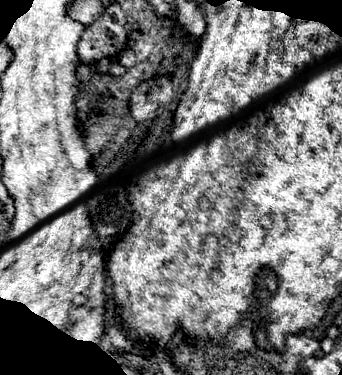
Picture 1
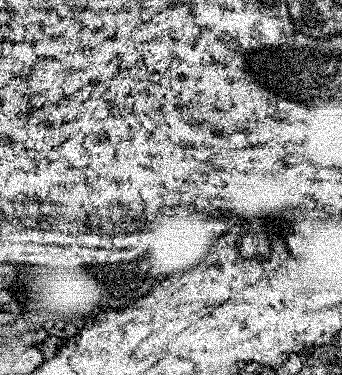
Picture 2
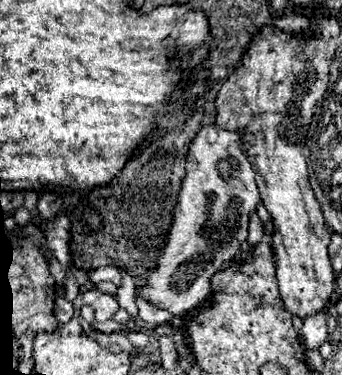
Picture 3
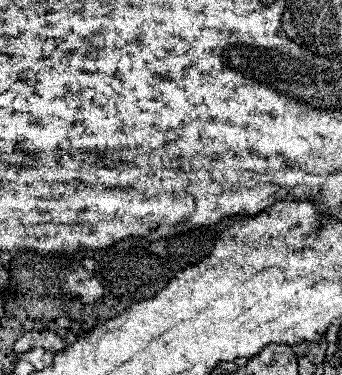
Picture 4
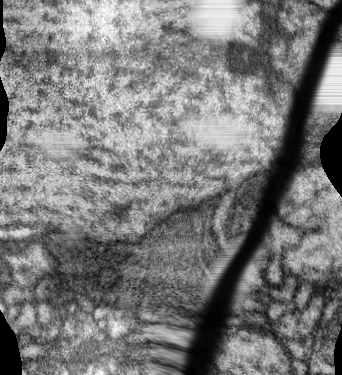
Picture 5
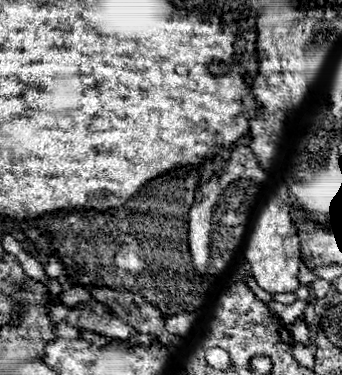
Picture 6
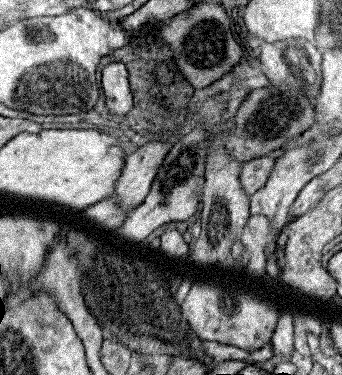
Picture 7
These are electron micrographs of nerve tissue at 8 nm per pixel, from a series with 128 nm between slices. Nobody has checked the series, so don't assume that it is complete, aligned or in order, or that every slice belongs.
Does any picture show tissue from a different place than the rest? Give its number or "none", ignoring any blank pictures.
7

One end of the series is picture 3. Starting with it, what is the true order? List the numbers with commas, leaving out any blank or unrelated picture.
3, 6, 5, 1, 4, 2

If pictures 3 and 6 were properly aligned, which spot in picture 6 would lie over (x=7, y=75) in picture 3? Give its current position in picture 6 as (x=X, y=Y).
(x=5, y=83)

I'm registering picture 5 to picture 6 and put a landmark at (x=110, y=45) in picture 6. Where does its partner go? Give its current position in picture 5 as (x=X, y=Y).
(x=112, y=47)

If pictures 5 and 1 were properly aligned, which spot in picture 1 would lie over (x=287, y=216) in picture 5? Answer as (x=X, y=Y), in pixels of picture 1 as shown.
(x=61, y=274)

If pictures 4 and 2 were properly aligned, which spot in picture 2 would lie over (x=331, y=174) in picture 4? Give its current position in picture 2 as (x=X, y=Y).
(x=338, y=172)

